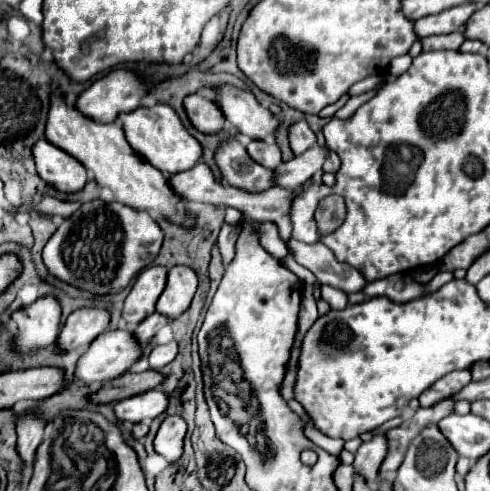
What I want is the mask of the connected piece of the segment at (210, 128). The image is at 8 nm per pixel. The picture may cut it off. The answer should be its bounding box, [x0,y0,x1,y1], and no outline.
[183,94,225,134]

